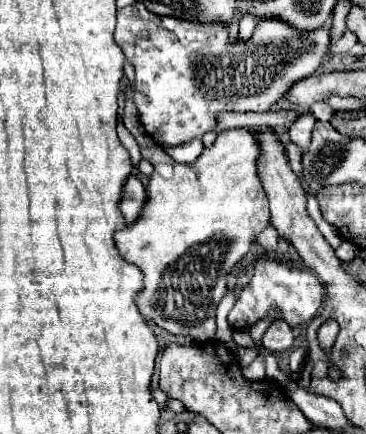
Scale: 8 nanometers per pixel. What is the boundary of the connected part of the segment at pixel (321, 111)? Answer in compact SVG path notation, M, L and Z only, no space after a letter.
M318 102L310 108L310 114L316 118L316 120L330 120L330 116L334 114L334 110L326 104L326 102Z

